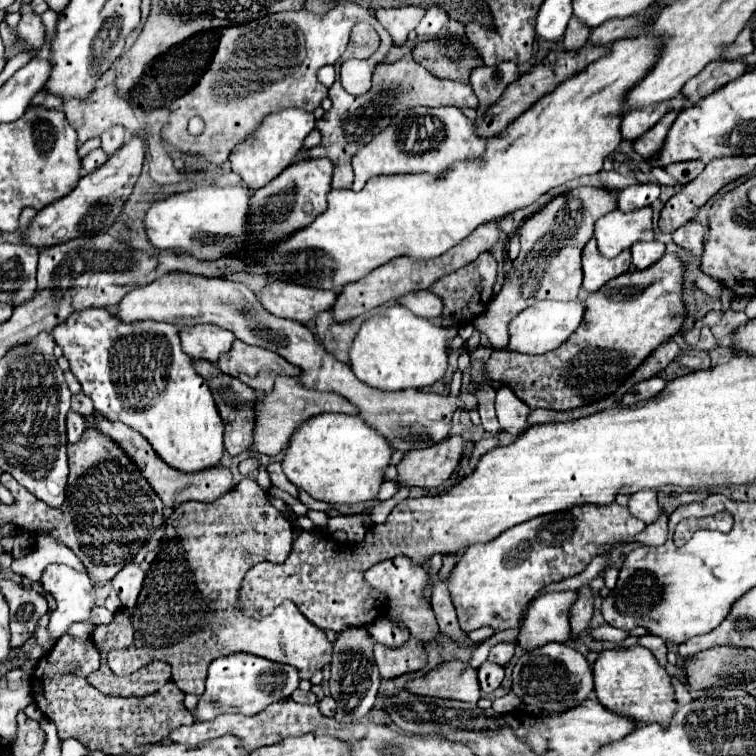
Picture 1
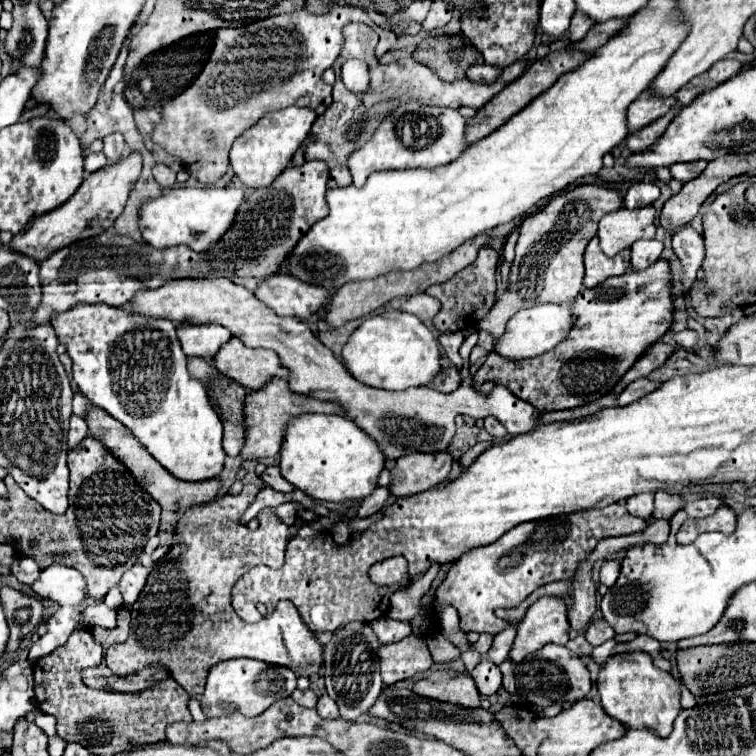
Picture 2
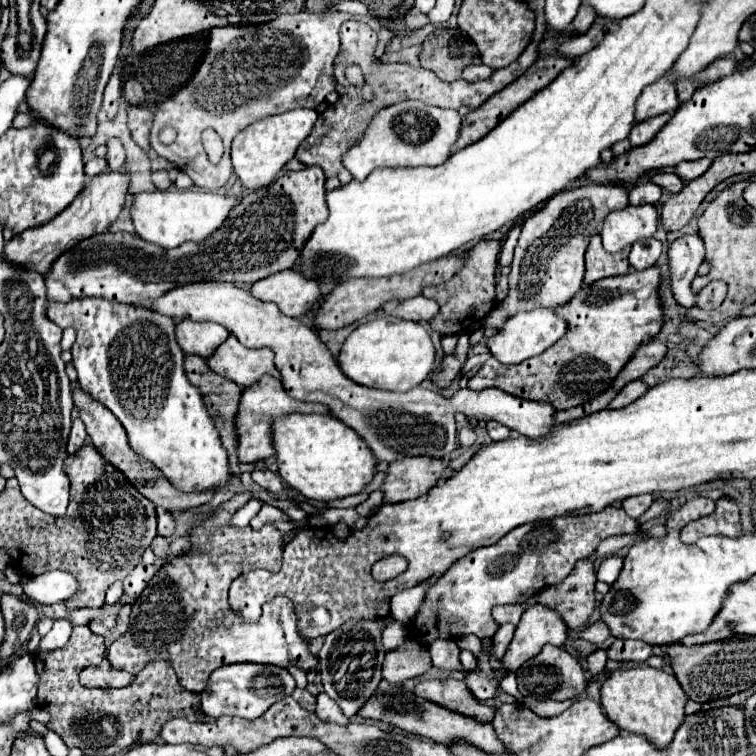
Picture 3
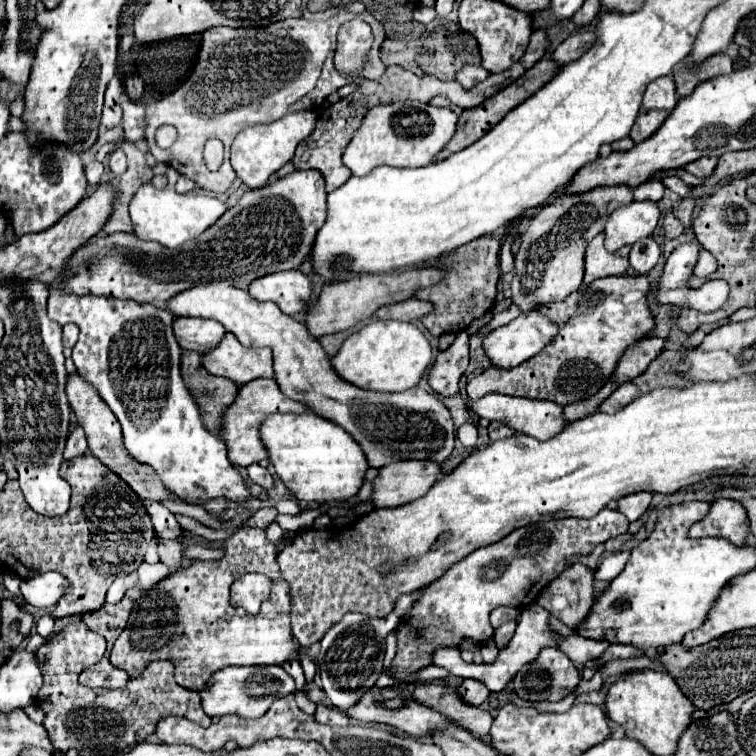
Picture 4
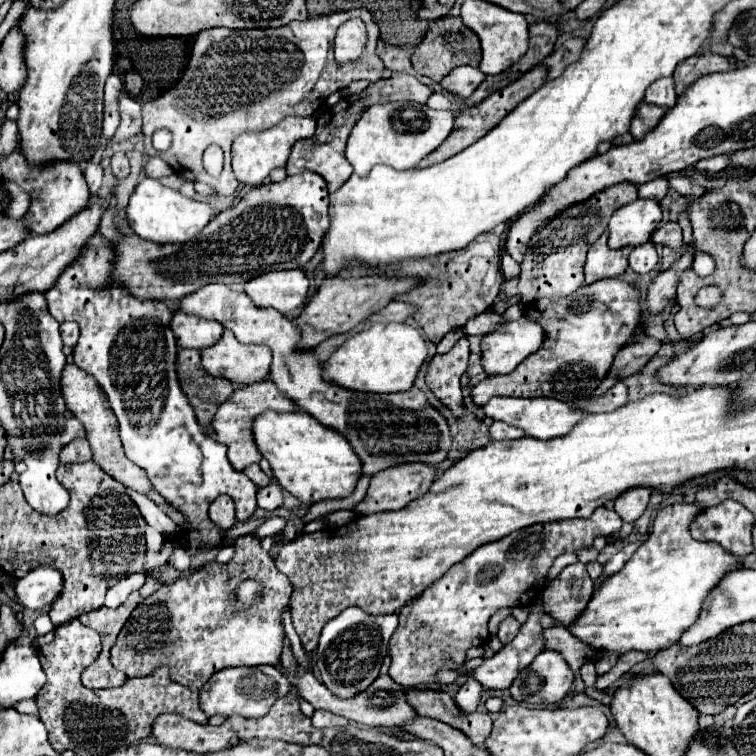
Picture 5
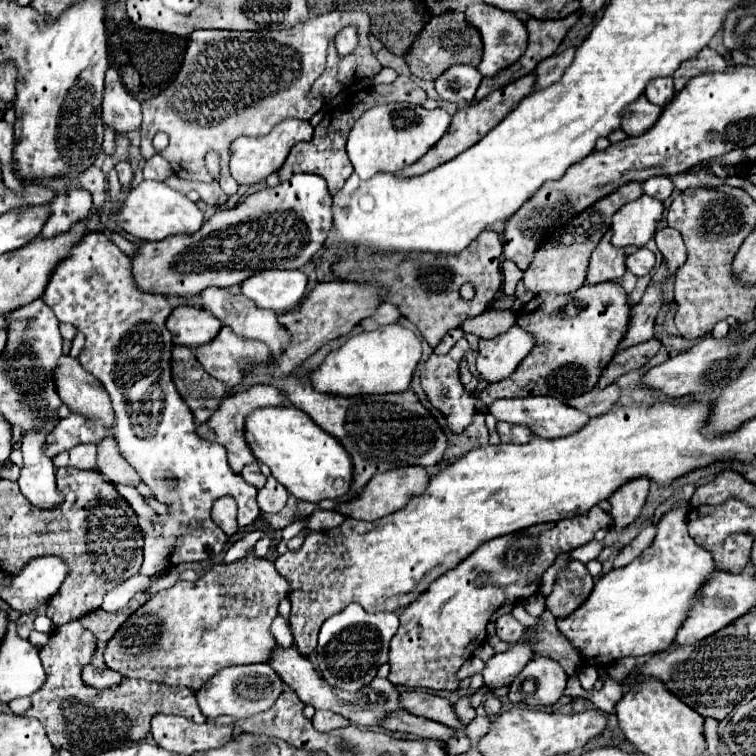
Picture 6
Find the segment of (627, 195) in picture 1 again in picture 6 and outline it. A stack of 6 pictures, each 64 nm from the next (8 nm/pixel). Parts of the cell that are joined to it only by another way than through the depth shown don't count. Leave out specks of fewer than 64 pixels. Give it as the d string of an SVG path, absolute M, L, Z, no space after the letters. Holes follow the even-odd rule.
M654 176L644 182L644 194L654 196L658 200L666 200L674 192L674 184L668 176Z

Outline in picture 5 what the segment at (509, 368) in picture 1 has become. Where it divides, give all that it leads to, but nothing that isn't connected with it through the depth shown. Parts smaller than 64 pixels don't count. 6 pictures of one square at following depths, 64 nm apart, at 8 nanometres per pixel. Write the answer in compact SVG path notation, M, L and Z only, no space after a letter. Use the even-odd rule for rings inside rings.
M608 278L594 284L584 284L574 294L564 298L540 298L526 304L524 316L542 326L546 338L542 346L530 354L512 374L488 376L472 388L472 400L484 406L494 396L548 396L566 404L574 404L592 396L616 352L626 346L640 324L638 288L628 286L620 278Z

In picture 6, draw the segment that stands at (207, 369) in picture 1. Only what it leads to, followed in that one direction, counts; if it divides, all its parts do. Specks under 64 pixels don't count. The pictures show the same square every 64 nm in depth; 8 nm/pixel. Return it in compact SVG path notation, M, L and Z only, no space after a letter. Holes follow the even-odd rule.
M186 346L172 348L172 380L198 424L204 424L226 396L226 384L208 376Z

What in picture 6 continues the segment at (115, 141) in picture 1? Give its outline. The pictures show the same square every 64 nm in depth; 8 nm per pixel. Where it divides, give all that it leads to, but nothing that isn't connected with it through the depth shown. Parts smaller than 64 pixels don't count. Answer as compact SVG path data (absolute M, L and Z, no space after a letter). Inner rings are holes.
M128 160L118 162L118 164L116 164L116 172L118 172L118 178L120 178L122 188L128 190L128 188L130 188L130 182L132 182L132 178L134 178L134 172L132 172L130 162L128 162Z

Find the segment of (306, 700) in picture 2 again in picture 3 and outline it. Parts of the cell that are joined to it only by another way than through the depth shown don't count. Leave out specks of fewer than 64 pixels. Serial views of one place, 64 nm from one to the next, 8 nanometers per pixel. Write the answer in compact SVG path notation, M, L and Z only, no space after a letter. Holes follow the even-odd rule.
M296 688L292 696L296 698L296 702L298 702L304 710L314 712L314 708L316 708L316 696L312 696L308 690L300 690L300 688Z

